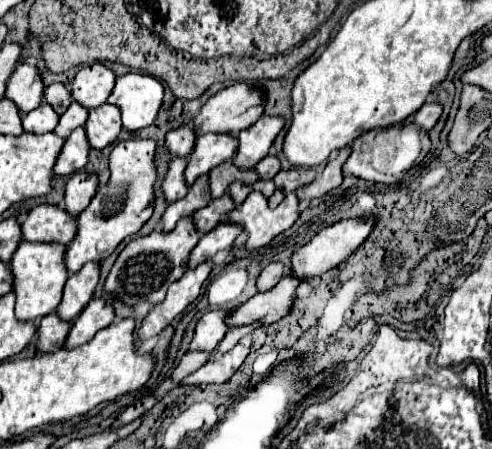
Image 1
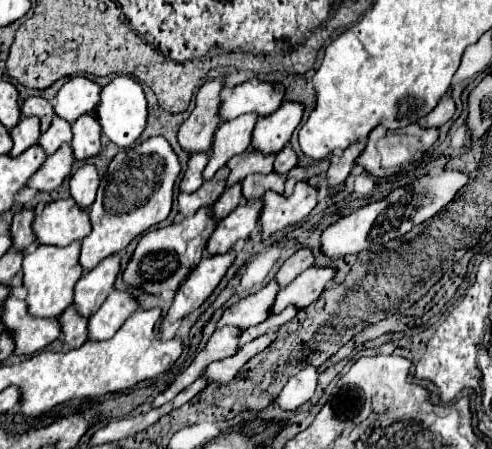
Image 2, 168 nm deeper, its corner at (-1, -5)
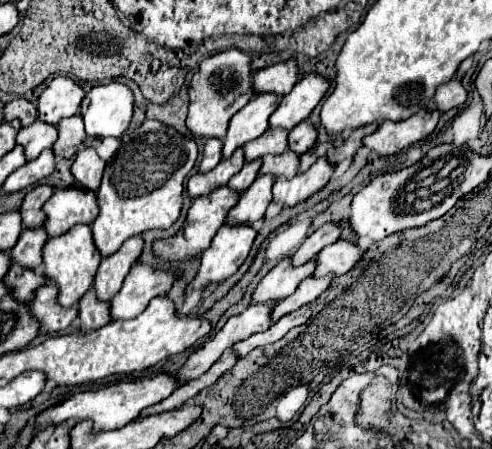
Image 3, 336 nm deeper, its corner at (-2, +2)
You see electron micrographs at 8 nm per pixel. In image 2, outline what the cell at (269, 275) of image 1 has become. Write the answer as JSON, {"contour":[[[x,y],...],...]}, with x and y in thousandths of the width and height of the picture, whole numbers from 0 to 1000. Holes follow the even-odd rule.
{"contour":[[[614,552],[614,557],[598,561],[598,566],[569,592],[569,601],[561,606],[557,624],[565,628],[569,641],[581,641],[610,606],[618,606],[622,597],[634,592],[634,579],[638,579],[638,575],[634,575],[634,561],[630,561],[626,552]]]}

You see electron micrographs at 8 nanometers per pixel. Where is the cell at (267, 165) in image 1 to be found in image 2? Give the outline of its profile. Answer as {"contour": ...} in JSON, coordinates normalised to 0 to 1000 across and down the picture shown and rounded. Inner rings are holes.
{"contour":[[[581,325],[581,330],[573,330],[565,343],[561,343],[561,356],[557,356],[557,383],[561,388],[581,388],[581,383],[589,383],[598,370],[602,370],[602,343],[598,343],[598,334],[589,330],[589,325]]]}

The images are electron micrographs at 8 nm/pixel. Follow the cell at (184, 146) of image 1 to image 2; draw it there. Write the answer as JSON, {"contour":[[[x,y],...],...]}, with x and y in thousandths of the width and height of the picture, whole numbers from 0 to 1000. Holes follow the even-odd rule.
{"contour":[[[423,178],[398,209],[398,236],[382,267],[370,272],[362,290],[362,321],[394,343],[423,339],[427,307],[443,285],[443,236],[447,236],[447,200],[455,196],[455,178]]]}

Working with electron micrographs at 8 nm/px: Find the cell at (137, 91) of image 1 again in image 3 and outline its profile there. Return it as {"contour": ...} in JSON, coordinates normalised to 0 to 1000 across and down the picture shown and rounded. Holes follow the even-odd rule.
{"contour":[[[242,180],[193,189],[173,207],[161,256],[169,261],[177,305],[201,305],[201,310],[205,305],[246,305],[258,292],[266,256],[270,256],[270,207],[262,194],[254,194]]]}

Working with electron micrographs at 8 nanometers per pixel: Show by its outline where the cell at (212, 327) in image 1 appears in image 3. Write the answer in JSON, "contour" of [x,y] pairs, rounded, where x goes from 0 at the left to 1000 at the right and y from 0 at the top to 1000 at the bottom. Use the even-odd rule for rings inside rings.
{"contour":[[[579,572],[575,581],[567,581],[522,635],[518,653],[514,653],[514,670],[530,675],[530,670],[575,670],[579,661],[587,661],[591,653],[600,653],[604,635],[620,621],[632,617],[640,604],[644,586],[640,577],[628,577],[620,590],[600,595],[591,586],[591,572]]]}

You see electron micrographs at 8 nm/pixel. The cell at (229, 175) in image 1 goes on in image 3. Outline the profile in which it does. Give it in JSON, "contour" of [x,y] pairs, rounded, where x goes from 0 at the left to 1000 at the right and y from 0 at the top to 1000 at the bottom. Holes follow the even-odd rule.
{"contour":[[[547,287],[535,305],[506,314],[498,323],[498,359],[514,359],[539,345],[567,345],[583,332],[583,305],[587,292],[583,287]]]}

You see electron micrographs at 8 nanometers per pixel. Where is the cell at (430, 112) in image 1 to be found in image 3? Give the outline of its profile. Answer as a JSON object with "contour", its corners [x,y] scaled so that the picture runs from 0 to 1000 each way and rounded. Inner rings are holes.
{"contour":[[[917,176],[913,185],[900,185],[888,194],[880,220],[876,220],[876,238],[880,243],[892,243],[896,252],[921,243],[921,238],[933,238],[949,225],[949,203],[945,194],[937,189],[933,176]]]}

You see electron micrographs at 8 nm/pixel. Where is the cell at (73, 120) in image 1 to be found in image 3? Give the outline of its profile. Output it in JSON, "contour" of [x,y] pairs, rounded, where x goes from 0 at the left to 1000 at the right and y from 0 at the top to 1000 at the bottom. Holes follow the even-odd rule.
{"contour":[[[71,269],[59,283],[47,283],[35,305],[35,323],[51,332],[51,354],[63,359],[79,350],[79,341],[108,323],[112,314],[112,278],[87,278],[87,269]]]}

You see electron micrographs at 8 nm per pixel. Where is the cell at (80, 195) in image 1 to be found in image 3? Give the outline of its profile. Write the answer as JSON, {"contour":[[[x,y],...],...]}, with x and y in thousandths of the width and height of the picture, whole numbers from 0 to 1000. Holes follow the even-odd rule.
{"contour":[[[189,327],[161,332],[157,350],[144,367],[144,385],[157,399],[157,408],[173,421],[185,421],[185,425],[201,421],[209,376],[213,376],[213,359],[197,345],[197,336]]]}

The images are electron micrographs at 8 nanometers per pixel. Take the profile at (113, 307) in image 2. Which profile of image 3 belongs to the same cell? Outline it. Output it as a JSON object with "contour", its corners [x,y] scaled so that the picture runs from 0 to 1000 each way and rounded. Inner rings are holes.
{"contour":[[[278,586],[258,612],[246,648],[226,666],[230,710],[266,710],[295,693],[303,670],[319,657],[343,653],[352,626],[368,608],[360,599],[327,604],[291,586]]]}

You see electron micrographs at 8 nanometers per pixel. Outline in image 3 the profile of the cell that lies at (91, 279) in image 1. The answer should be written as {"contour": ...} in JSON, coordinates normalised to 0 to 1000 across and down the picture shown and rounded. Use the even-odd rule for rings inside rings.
{"contour":[[[266,528],[258,532],[246,555],[222,572],[209,572],[197,617],[193,617],[193,635],[189,644],[197,648],[197,661],[209,670],[226,670],[226,661],[246,644],[262,599],[283,581],[283,568],[291,559],[291,528]]]}

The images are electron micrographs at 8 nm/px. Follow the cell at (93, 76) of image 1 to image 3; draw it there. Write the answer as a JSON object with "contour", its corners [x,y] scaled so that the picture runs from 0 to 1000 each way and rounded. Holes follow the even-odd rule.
{"contour":[[[112,171],[75,225],[79,269],[112,278],[132,261],[157,256],[169,207],[173,203],[161,189],[152,189],[140,171]]]}

